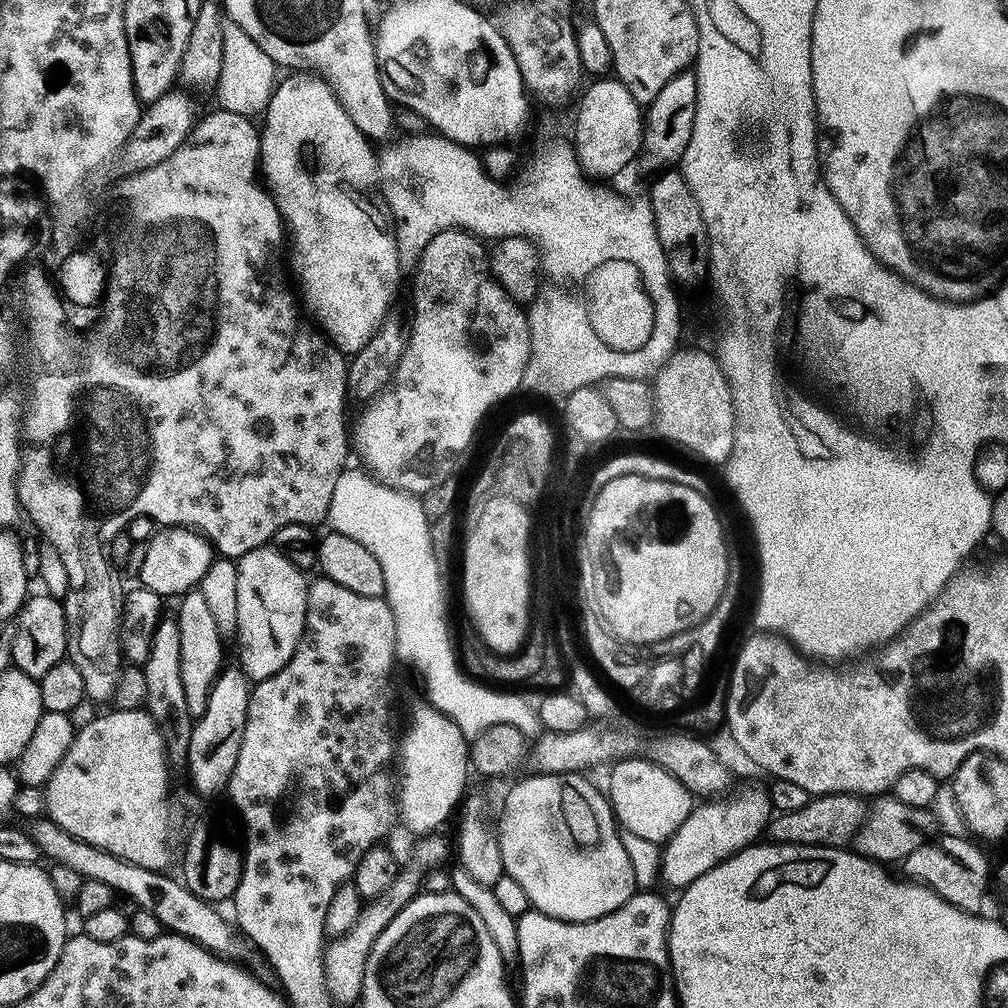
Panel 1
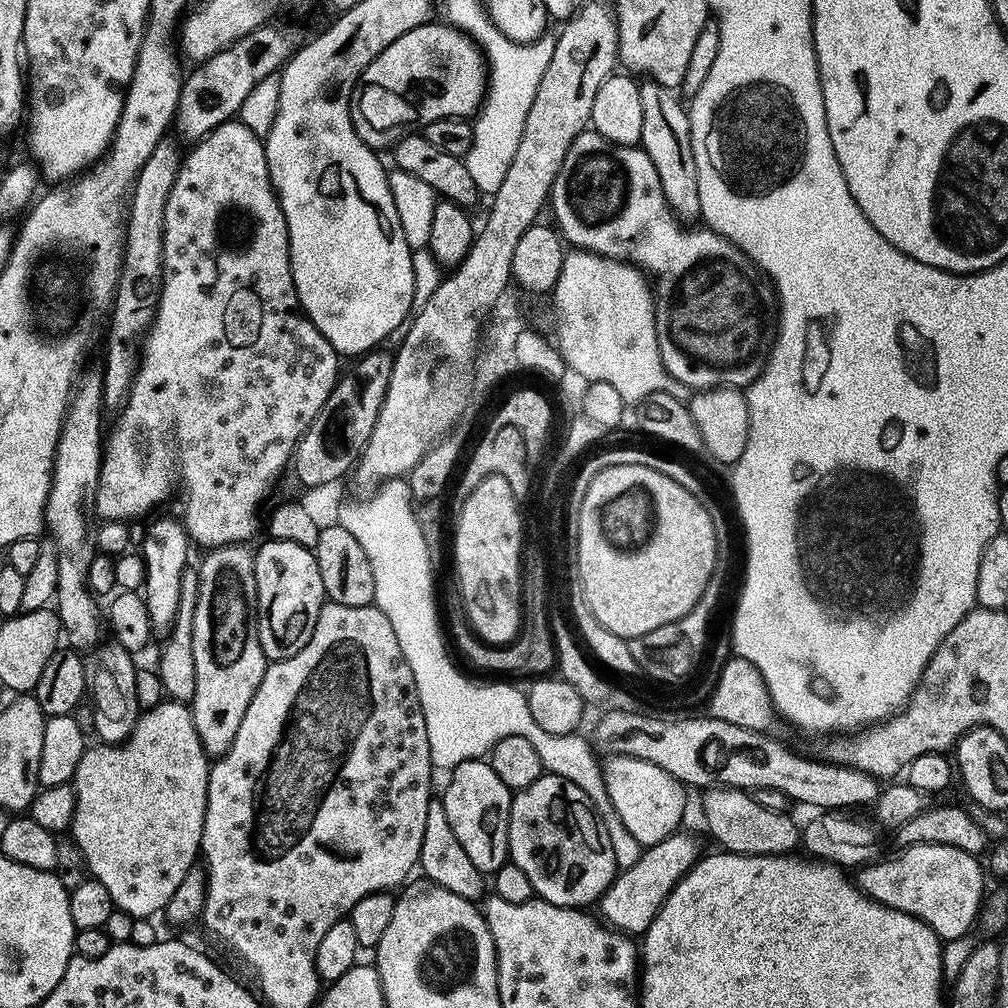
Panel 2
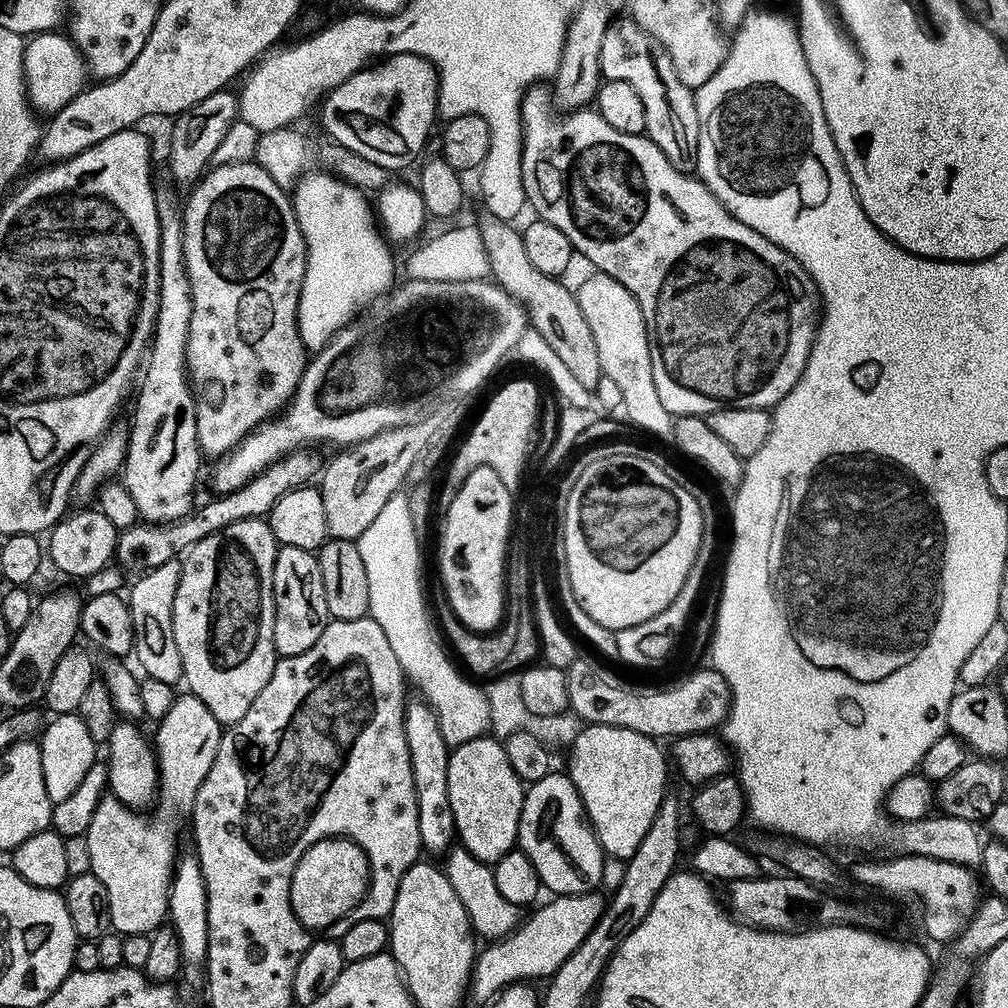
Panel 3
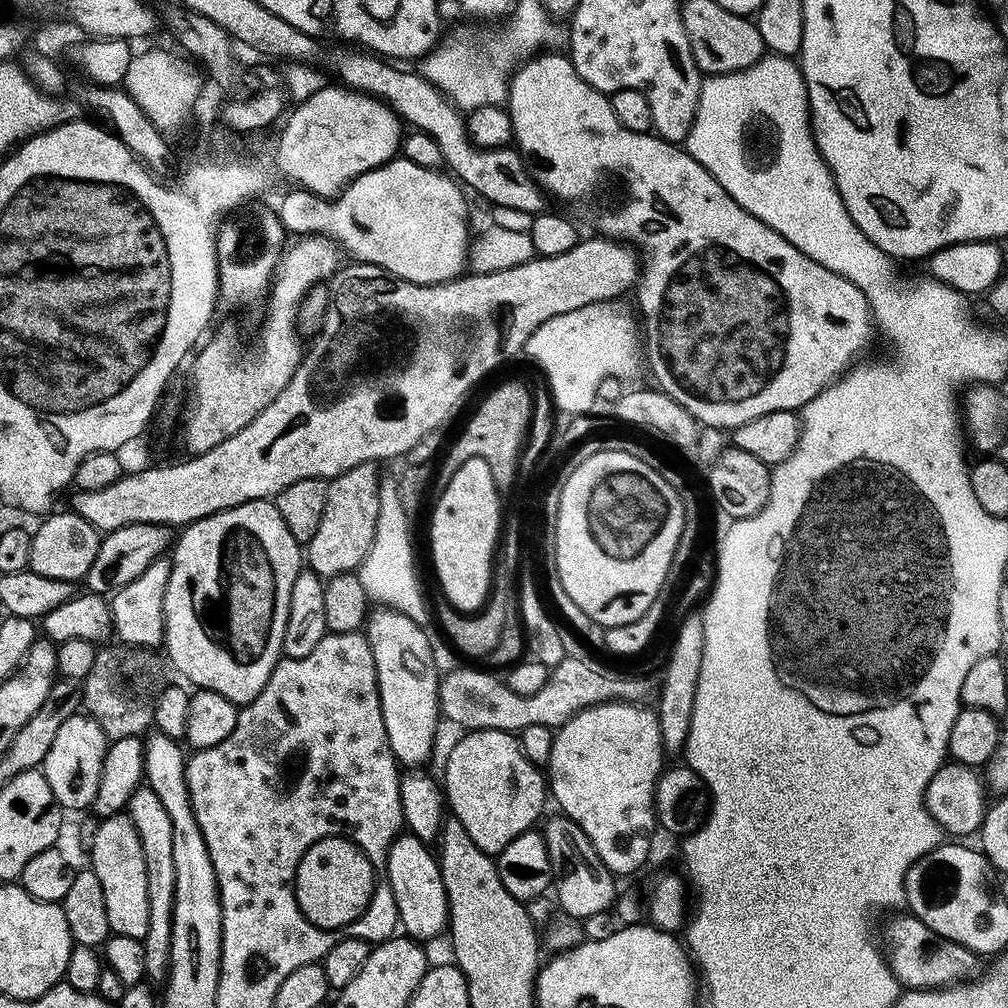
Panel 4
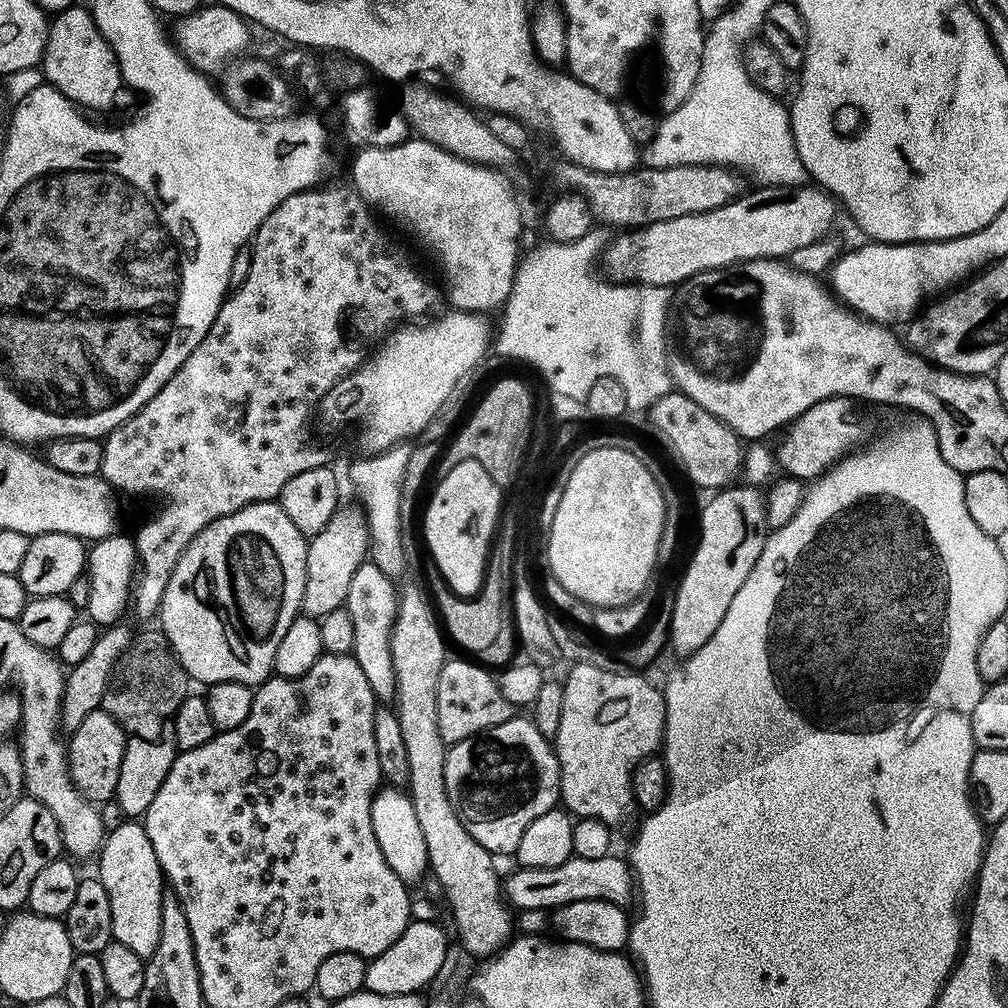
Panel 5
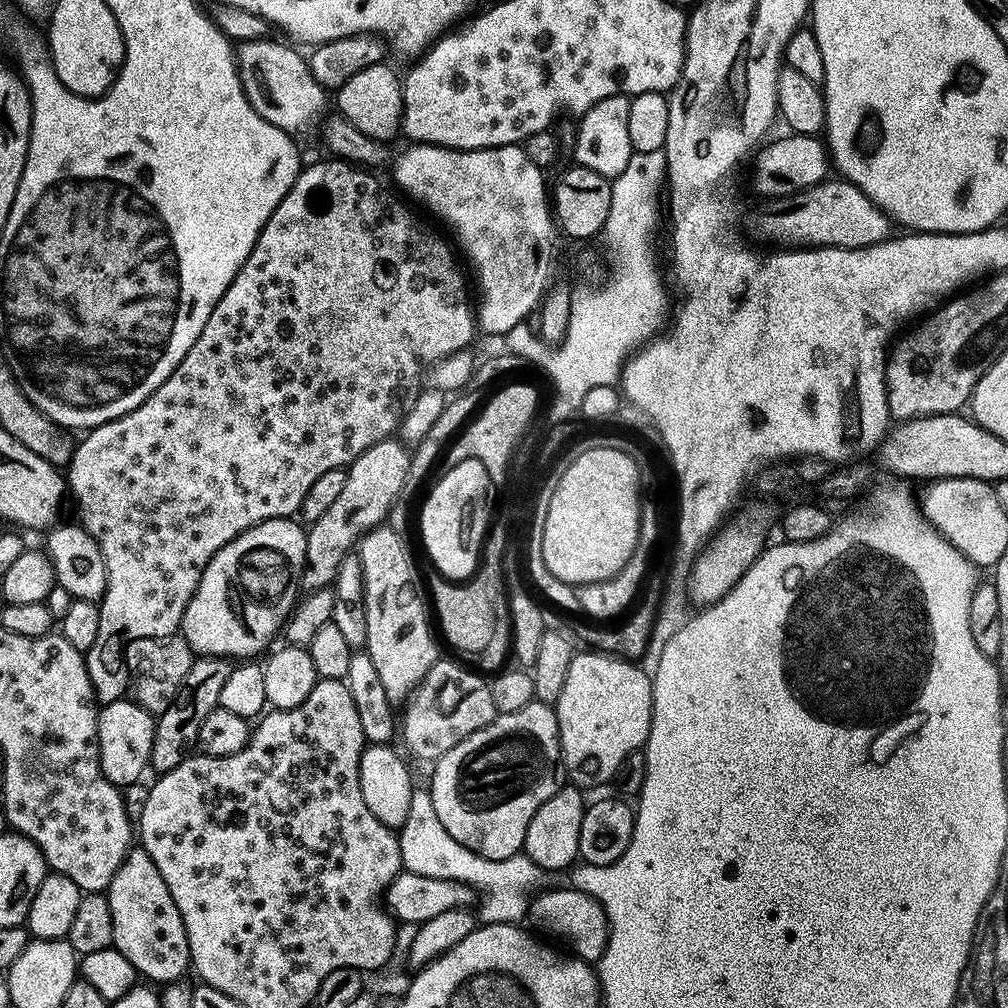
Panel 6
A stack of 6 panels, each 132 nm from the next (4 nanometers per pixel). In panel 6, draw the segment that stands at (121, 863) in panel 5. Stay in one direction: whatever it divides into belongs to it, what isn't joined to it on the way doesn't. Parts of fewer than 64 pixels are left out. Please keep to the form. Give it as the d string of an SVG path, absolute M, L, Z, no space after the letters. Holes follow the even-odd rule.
M136 846L129 851L106 895L110 902L110 918L114 918L112 947L120 951L122 958L126 958L143 979L145 976L148 980L157 980L160 986L183 981L187 977L184 975L190 972L192 955L182 914L174 898L170 898L162 874L158 874L158 866L154 866L143 847Z

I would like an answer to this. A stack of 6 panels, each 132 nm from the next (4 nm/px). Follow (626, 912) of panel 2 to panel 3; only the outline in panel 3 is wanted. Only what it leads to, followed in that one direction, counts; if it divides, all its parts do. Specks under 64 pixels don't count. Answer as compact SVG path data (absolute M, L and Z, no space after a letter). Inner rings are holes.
M589 890L579 892L573 896L553 895L552 900L548 900L532 917L525 919L515 930L508 933L507 936L489 943L488 948L479 949L478 955L475 957L475 964L472 967L470 981L470 996L476 1000L491 1001L501 990L517 982L535 981L535 976L544 976L550 978L562 966L562 962L566 962L566 958L570 958L570 954L574 954L574 950L578 950L578 946L582 946L582 942L586 938L586 934L590 934L590 930L604 915L606 907L605 897L600 897L599 891Z

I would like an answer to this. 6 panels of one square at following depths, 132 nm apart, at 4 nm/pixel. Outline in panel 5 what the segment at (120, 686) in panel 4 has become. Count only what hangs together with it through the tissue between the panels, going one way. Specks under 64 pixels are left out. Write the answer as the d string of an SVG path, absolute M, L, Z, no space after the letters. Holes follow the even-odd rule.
M163 631L137 635L127 650L116 659L114 670L106 682L100 708L124 728L129 737L156 739L176 715L178 706L190 695L190 677L172 652Z

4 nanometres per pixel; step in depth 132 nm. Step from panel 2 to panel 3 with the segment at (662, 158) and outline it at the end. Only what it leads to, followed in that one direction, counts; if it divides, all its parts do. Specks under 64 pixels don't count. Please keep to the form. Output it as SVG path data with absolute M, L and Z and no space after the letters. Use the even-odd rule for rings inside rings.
M624 19L612 23L602 38L600 75L604 80L630 82L630 86L638 90L646 110L644 132L648 139L654 141L658 150L662 150L662 154L679 172L691 173L696 166L698 146L698 110L693 89L678 82L670 58L658 47L656 41L647 36L635 20Z

